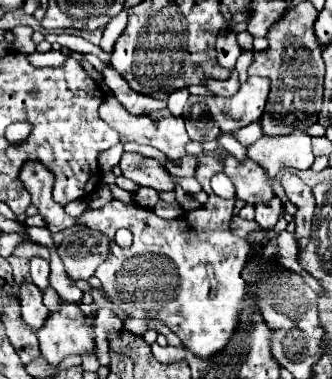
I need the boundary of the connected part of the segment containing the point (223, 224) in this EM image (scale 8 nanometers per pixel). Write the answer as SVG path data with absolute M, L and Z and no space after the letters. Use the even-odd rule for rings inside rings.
M210 151L200 157L202 163L196 171L196 179L202 183L202 189L210 195L210 199L206 207L188 211L172 221L156 217L152 209L124 205L116 199L102 209L88 209L74 219L66 215L66 211L52 198L55 178L42 163L24 163L20 169L20 181L32 195L32 205L44 217L44 223L52 233L68 229L76 223L84 223L108 237L114 237L120 227L130 229L134 235L132 245L122 249L112 243L112 255L96 269L96 277L100 279L102 287L110 295L112 303L116 303L124 313L132 317L162 319L168 329L180 337L188 351L200 359L210 359L212 355L218 355L236 333L246 295L246 285L240 271L246 263L250 247L246 239L234 237L230 231L234 203L262 203L274 197L274 193L264 169L256 167L256 163L250 159L240 163L236 157L226 155L224 151ZM216 155L224 157L226 163L220 163ZM214 173L226 173L232 179L236 185L234 201L222 201L212 193L210 179Z

